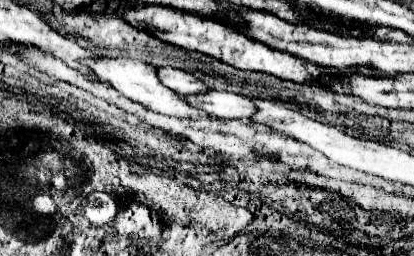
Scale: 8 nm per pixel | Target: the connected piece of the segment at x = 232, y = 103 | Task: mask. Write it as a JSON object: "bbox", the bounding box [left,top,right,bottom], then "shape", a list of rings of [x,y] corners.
{"bbox":[183,91,253,119],"shape":[[[207,91],[203,95],[185,95],[183,97],[191,107],[205,111],[207,115],[219,119],[245,119],[253,113],[253,101],[235,93]]]}

